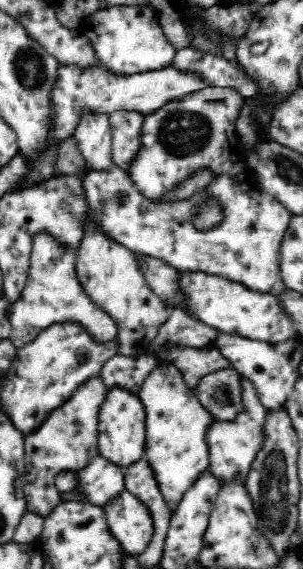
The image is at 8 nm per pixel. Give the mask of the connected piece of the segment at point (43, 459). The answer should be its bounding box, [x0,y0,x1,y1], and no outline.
[23,374,108,517]

